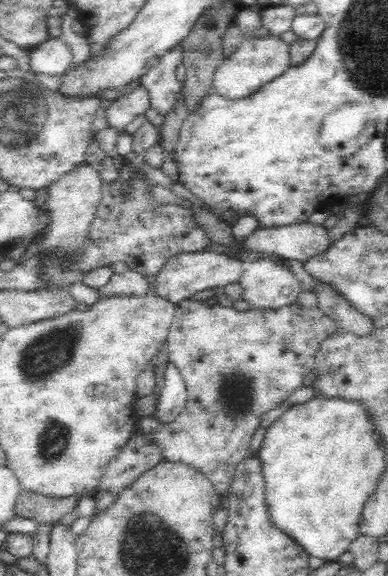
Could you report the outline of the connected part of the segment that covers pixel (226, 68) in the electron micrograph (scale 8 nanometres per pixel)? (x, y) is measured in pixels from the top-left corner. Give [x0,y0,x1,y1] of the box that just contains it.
[212,32,291,98]

